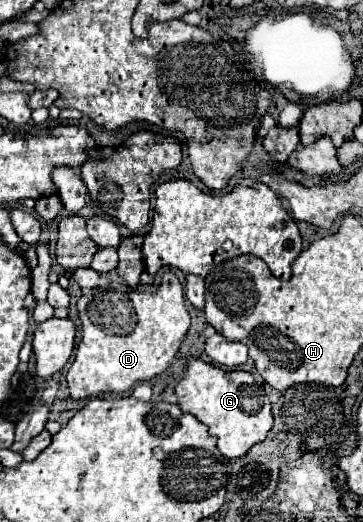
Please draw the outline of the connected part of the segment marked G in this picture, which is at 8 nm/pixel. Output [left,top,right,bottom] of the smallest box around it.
[176,358,272,458]

